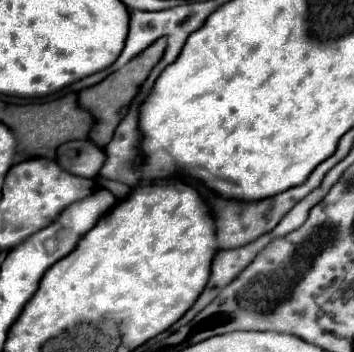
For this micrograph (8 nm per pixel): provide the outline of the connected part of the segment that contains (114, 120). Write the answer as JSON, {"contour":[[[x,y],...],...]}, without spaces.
{"contour":[[[158,38],[152,46],[148,46],[148,48],[142,50],[136,58],[132,58],[132,62],[128,62],[128,64],[122,66],[120,70],[112,72],[112,74],[110,74],[108,78],[104,78],[100,84],[90,86],[90,88],[86,88],[86,90],[80,92],[80,106],[86,108],[86,110],[92,110],[92,112],[98,116],[94,128],[90,130],[90,140],[96,142],[96,146],[104,148],[104,146],[112,140],[112,134],[114,134],[116,126],[120,124],[120,120],[122,120],[122,116],[124,116],[124,110],[122,110],[122,108],[128,106],[128,104],[134,100],[134,96],[138,94],[138,88],[144,84],[144,80],[148,78],[148,74],[152,72],[152,68],[160,62],[166,46],[168,46],[166,38]]]}

